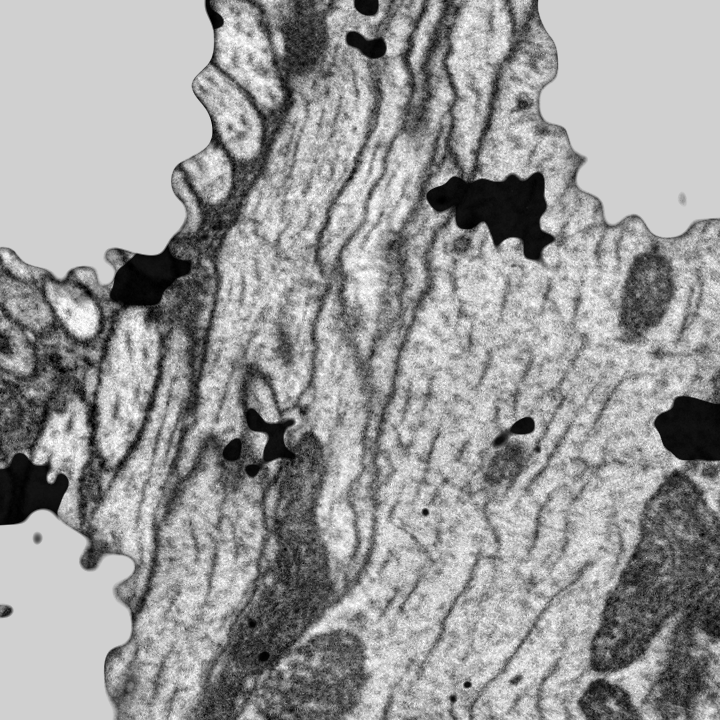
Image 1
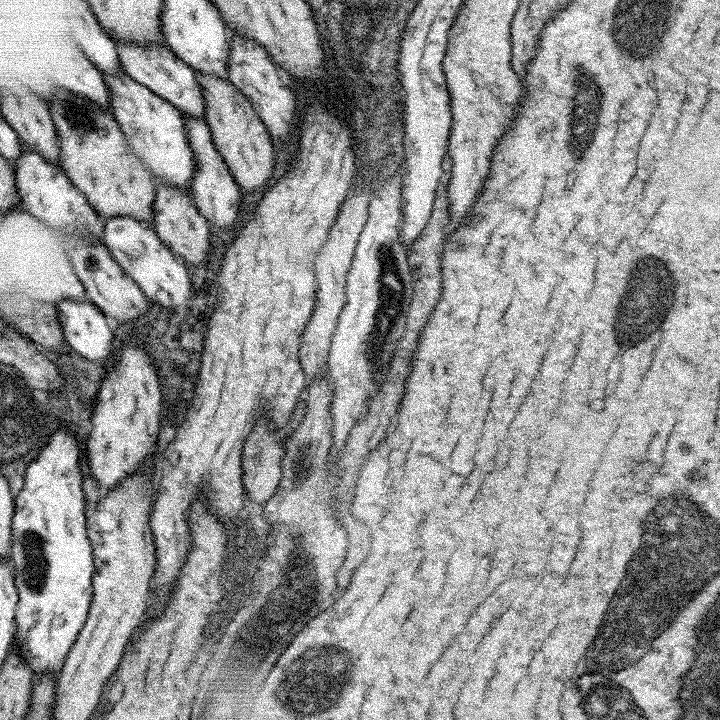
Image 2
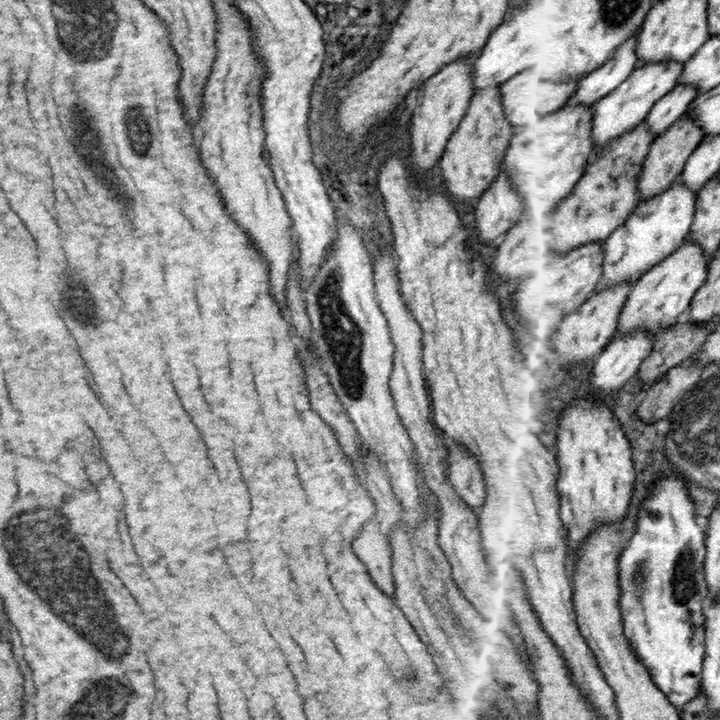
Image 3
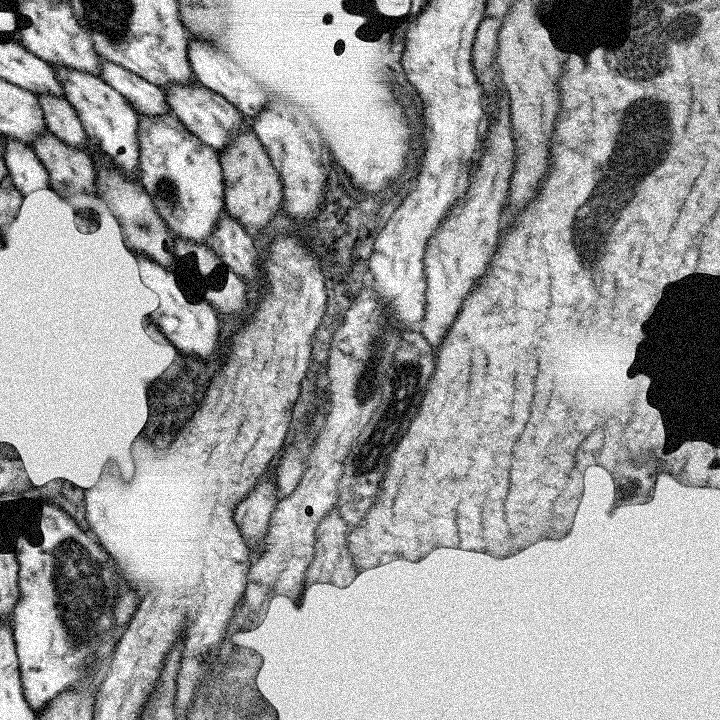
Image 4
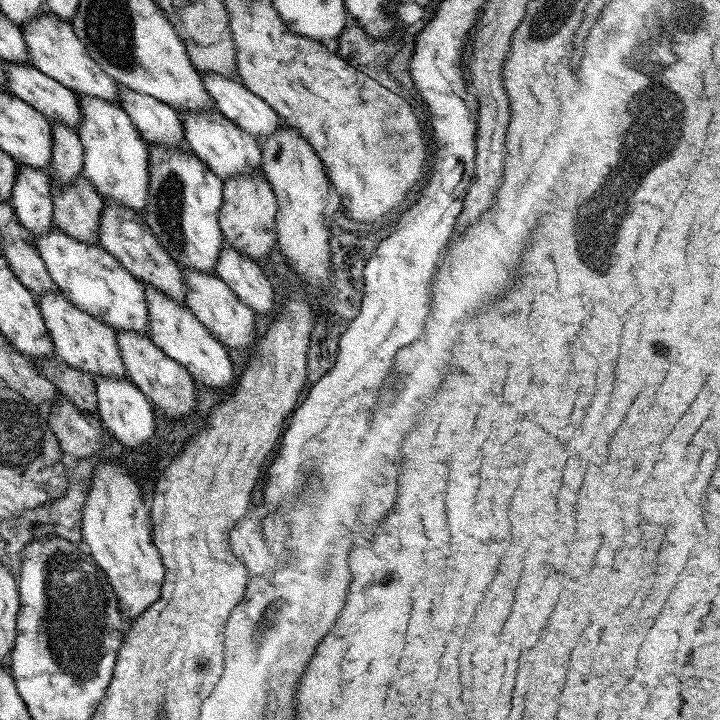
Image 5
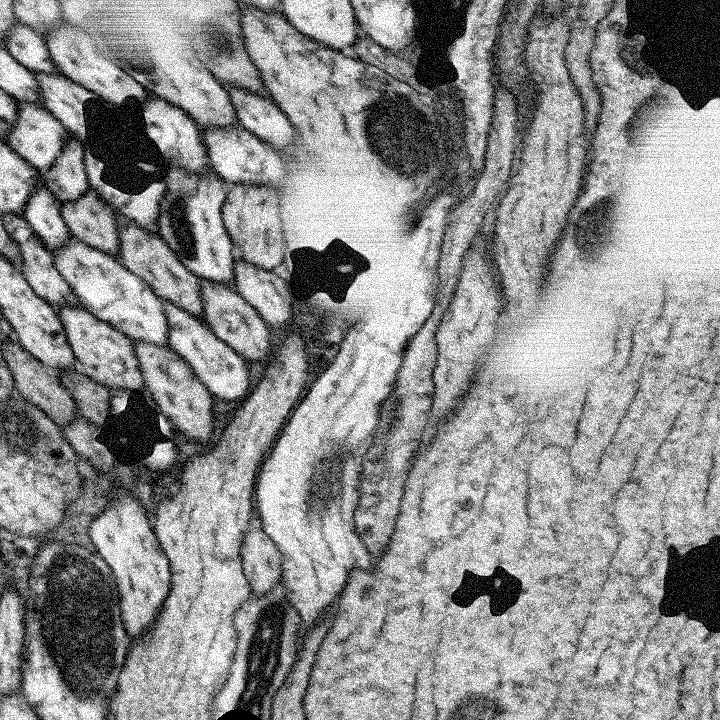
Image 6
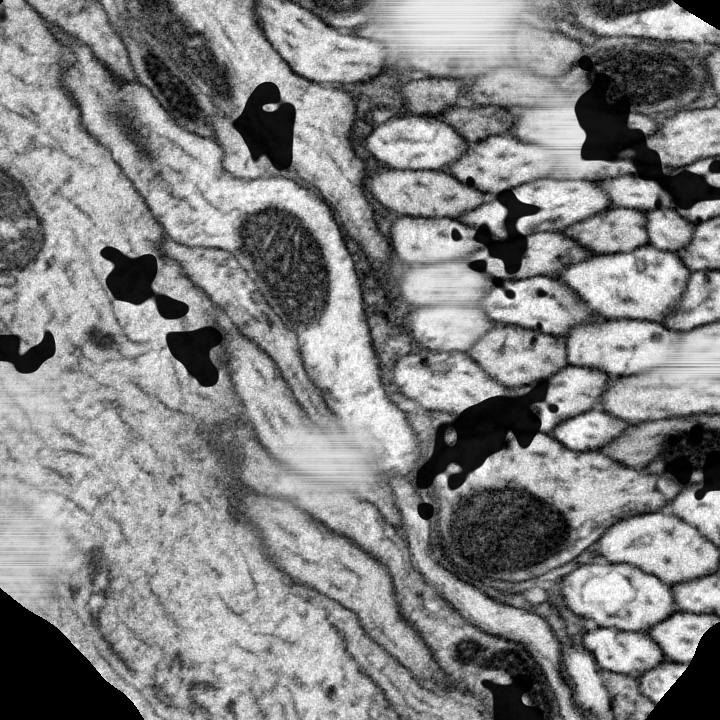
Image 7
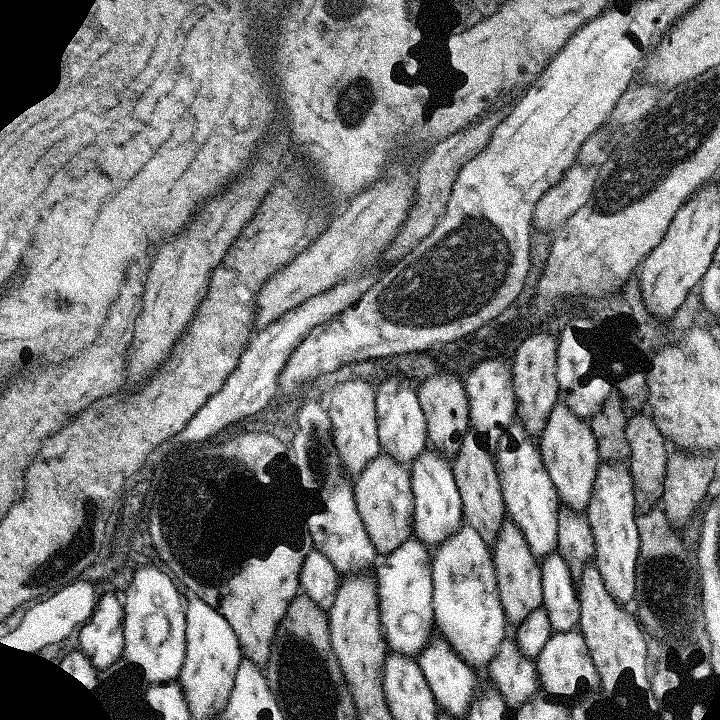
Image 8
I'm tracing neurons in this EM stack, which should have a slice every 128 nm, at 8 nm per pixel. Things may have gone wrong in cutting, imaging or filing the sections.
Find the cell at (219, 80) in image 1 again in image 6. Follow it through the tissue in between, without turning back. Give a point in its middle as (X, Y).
(251, 213)

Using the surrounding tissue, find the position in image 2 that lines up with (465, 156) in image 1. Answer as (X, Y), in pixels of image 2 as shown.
(465, 156)

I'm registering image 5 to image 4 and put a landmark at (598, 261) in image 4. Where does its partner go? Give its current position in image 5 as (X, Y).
(602, 253)

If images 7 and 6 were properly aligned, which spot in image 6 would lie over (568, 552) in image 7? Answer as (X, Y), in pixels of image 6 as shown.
(383, 78)

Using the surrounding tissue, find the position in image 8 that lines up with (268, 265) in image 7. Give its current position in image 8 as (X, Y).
(444, 258)

